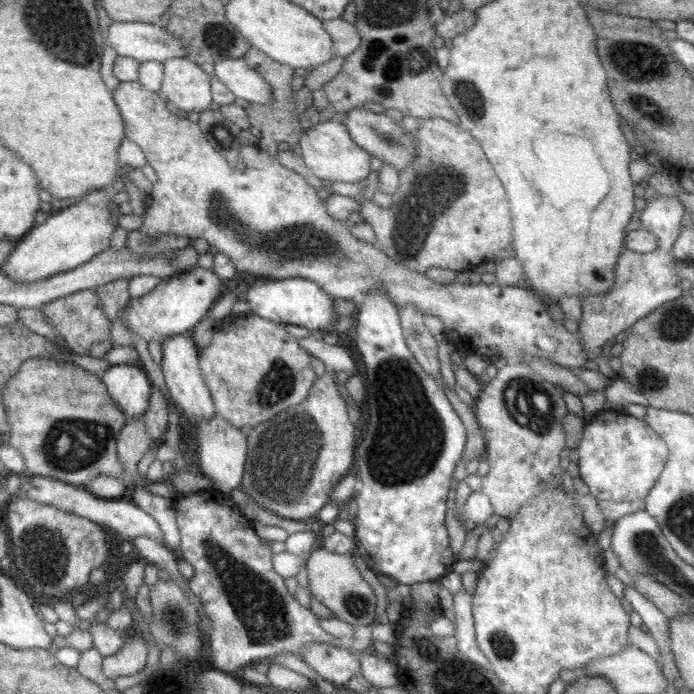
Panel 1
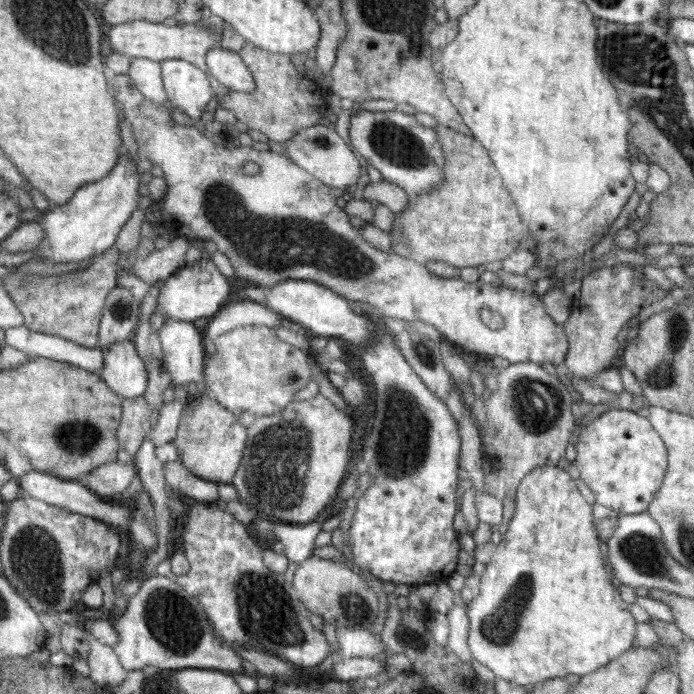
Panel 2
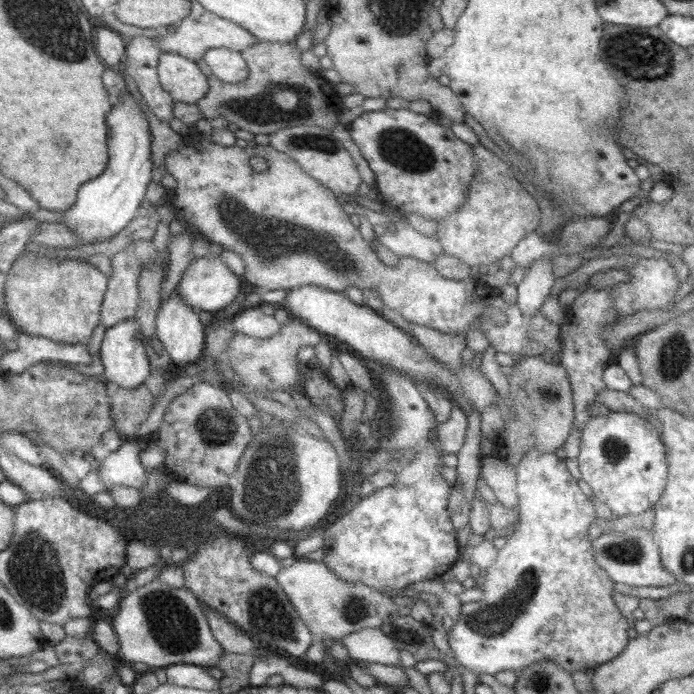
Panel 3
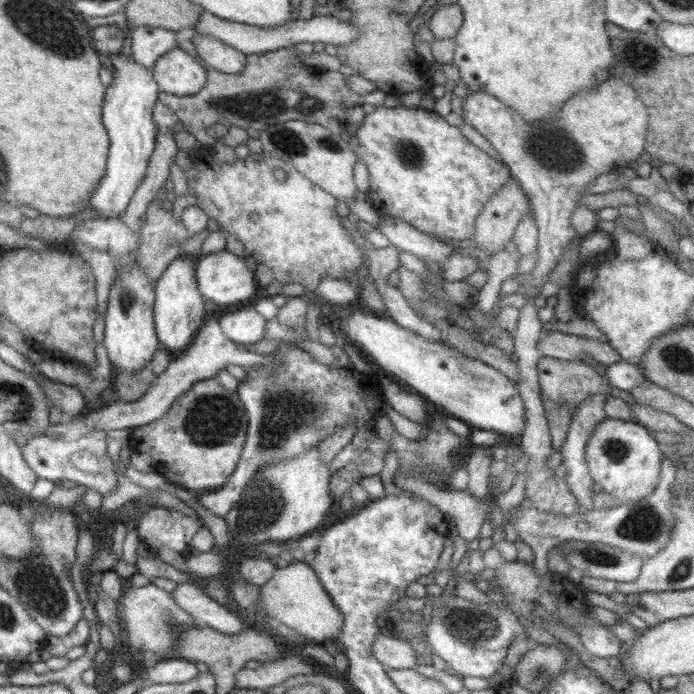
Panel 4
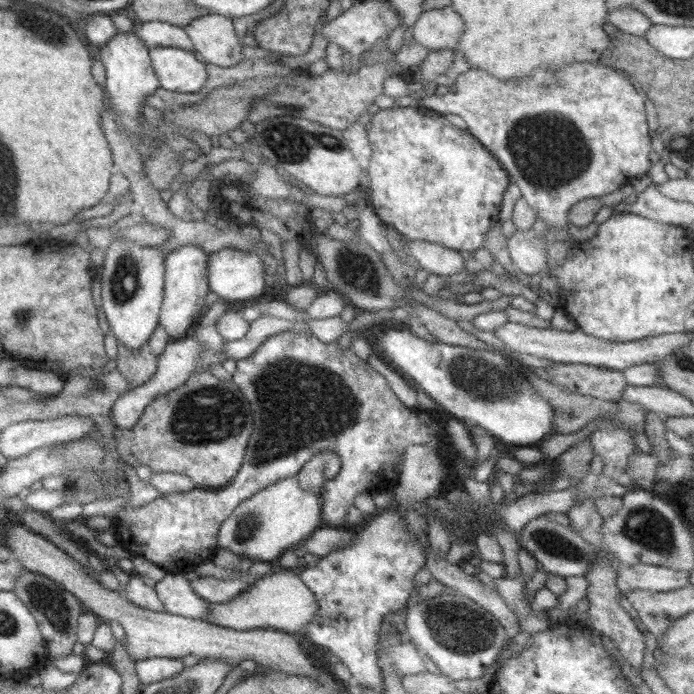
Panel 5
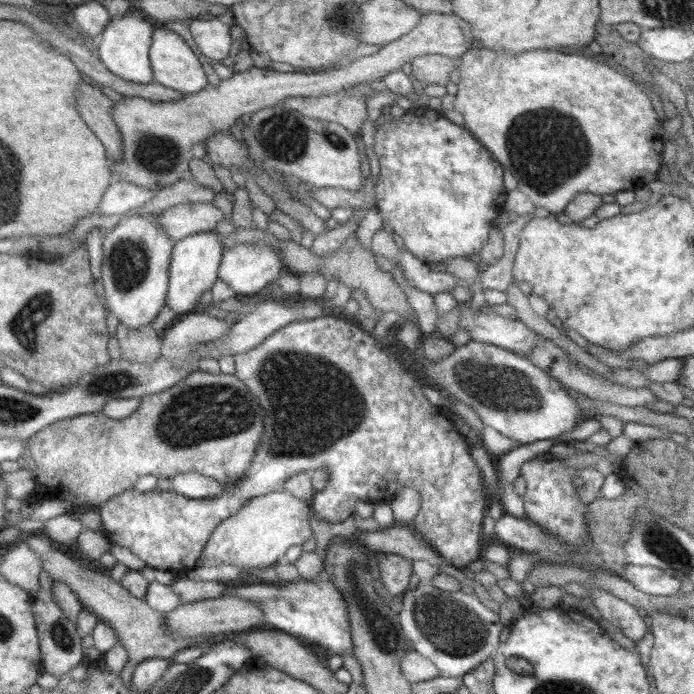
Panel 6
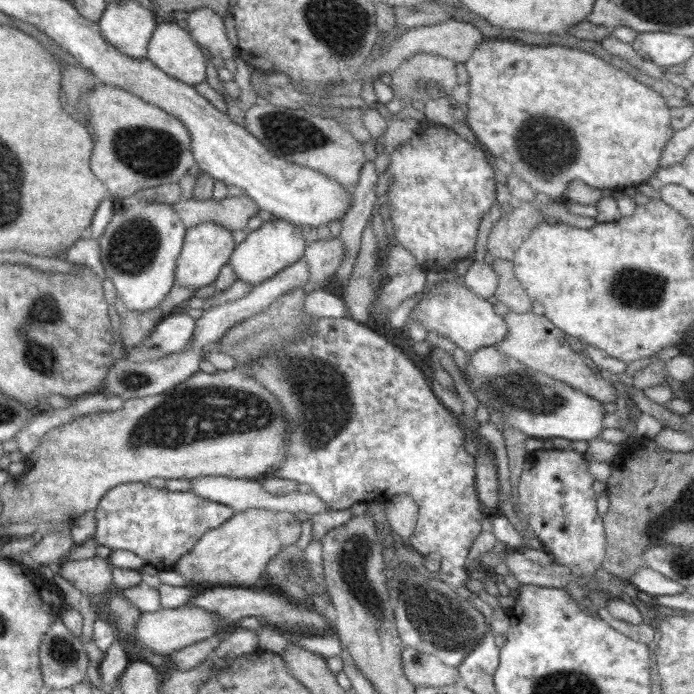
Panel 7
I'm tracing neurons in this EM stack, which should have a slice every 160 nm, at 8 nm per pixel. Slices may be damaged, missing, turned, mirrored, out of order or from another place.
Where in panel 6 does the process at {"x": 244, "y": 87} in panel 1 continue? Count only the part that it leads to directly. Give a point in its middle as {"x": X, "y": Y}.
{"x": 212, "y": 37}

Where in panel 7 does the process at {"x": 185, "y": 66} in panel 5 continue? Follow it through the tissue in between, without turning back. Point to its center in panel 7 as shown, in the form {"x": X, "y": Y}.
{"x": 171, "y": 48}

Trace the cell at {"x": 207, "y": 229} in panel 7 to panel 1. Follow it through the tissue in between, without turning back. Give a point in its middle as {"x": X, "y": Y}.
{"x": 180, "y": 361}

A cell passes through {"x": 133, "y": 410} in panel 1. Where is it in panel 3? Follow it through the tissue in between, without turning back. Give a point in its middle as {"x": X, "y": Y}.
{"x": 126, "y": 364}

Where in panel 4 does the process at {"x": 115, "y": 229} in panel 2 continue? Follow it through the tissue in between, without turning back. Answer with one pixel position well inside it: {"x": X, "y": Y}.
{"x": 127, "y": 109}

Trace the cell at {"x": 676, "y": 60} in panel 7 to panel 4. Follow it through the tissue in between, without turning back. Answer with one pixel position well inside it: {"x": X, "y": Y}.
{"x": 684, "y": 39}

